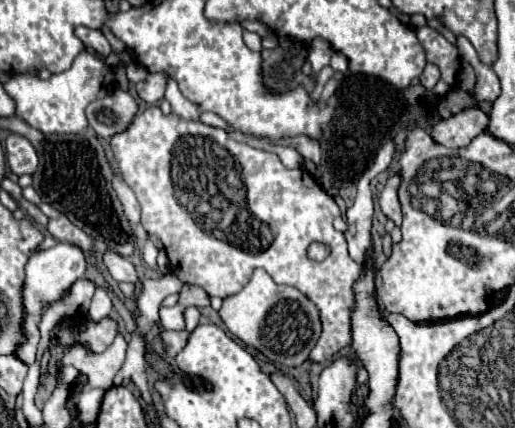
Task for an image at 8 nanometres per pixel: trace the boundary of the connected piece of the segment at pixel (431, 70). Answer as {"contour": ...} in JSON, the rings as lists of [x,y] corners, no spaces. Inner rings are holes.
{"contour":[[[427,63],[427,67],[425,67],[425,71],[421,73],[421,85],[423,87],[427,87],[427,89],[431,89],[431,87],[435,87],[435,83],[437,83],[437,79],[439,79],[439,67],[437,65],[433,65],[433,63]]]}

